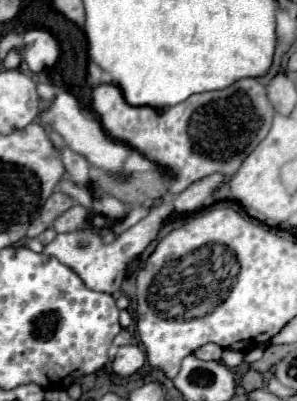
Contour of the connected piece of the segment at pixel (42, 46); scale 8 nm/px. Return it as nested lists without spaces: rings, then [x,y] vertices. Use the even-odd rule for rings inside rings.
[[[32,29],[24,35],[24,61],[32,73],[40,73],[58,61],[60,49],[56,39],[42,29]]]

